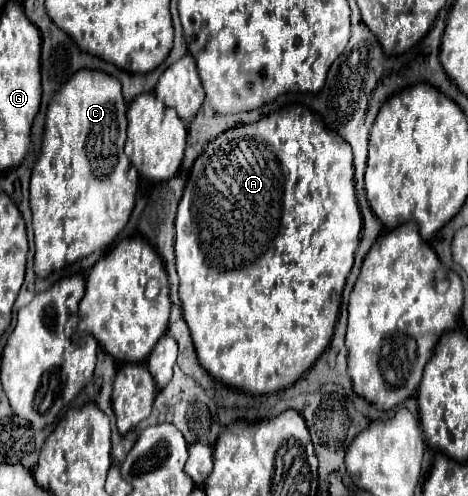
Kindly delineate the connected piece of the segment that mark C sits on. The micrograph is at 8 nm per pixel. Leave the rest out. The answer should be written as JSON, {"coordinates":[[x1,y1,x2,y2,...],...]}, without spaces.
{"coordinates":[[82,69,78,75,72,75,70,83,66,83,66,87,62,87,62,91,58,91,58,95,50,101,40,153,34,161,30,179,30,207,34,215,32,223,36,245,34,271,38,277,46,277,50,271,60,269,66,263,74,263,96,249,108,247,128,223,138,189,138,171,122,151,128,127,126,111,128,105,122,97,120,81,104,71,90,69]]}

